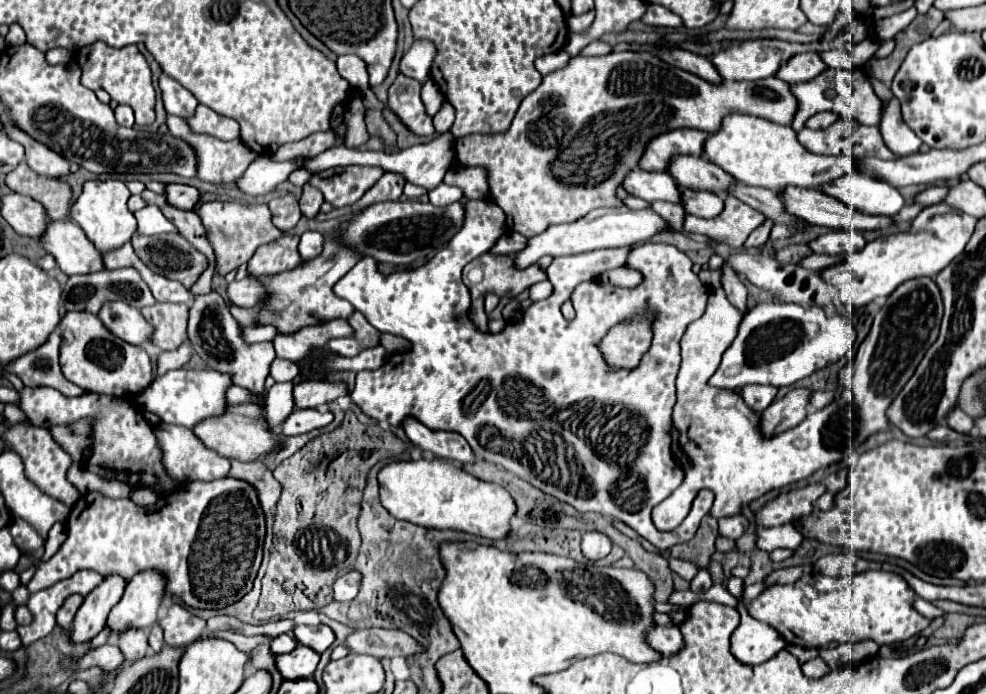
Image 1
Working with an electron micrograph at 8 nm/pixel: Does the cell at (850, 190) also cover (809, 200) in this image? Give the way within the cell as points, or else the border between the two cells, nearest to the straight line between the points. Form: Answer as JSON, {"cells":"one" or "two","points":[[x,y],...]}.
{"cells":"two","points":[[819,189],[822,193],[839,199],[842,203],[849,205],[856,211],[866,212],[868,215],[892,216]]}

